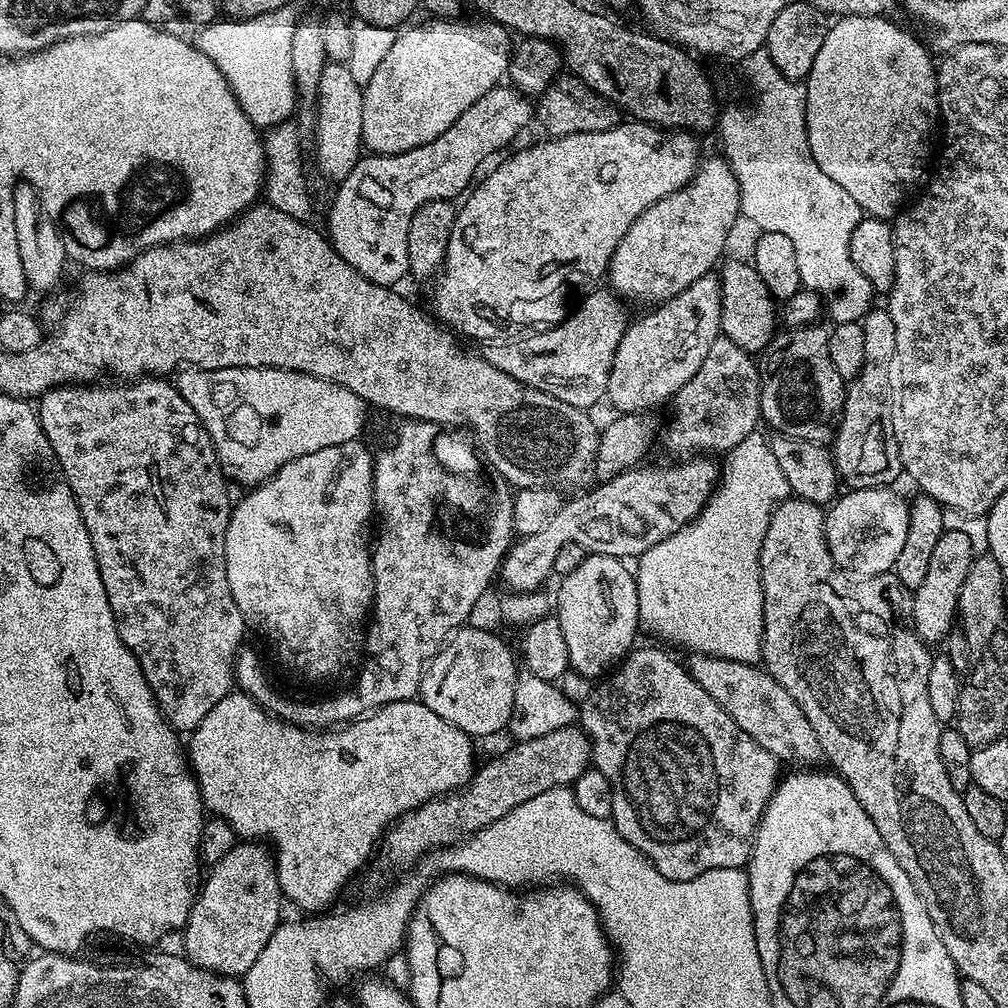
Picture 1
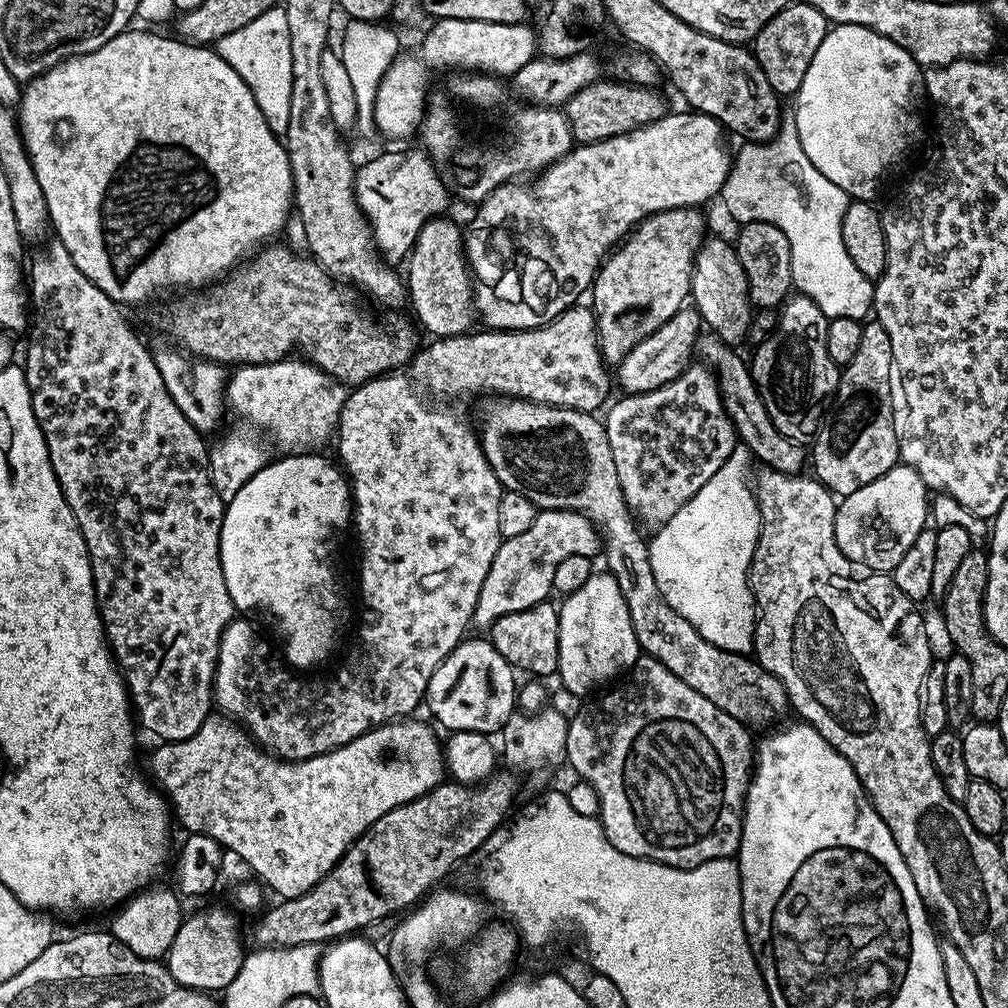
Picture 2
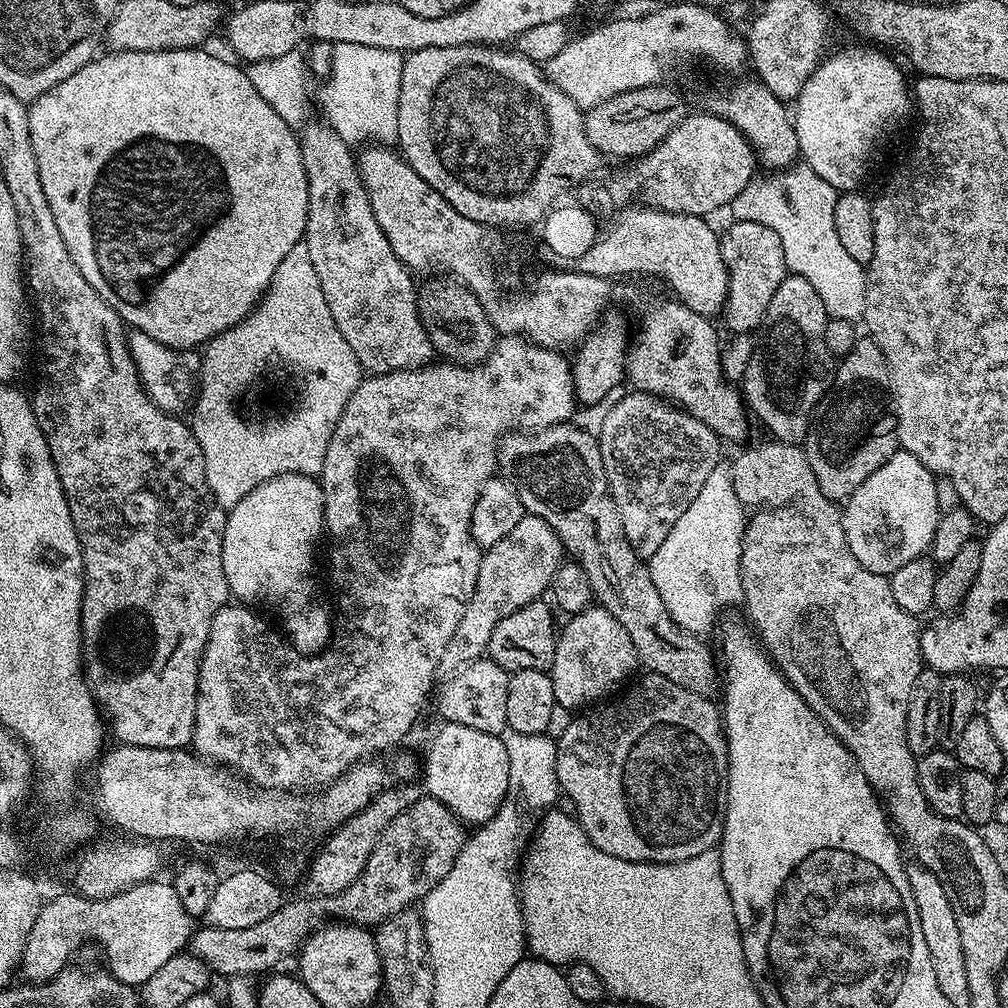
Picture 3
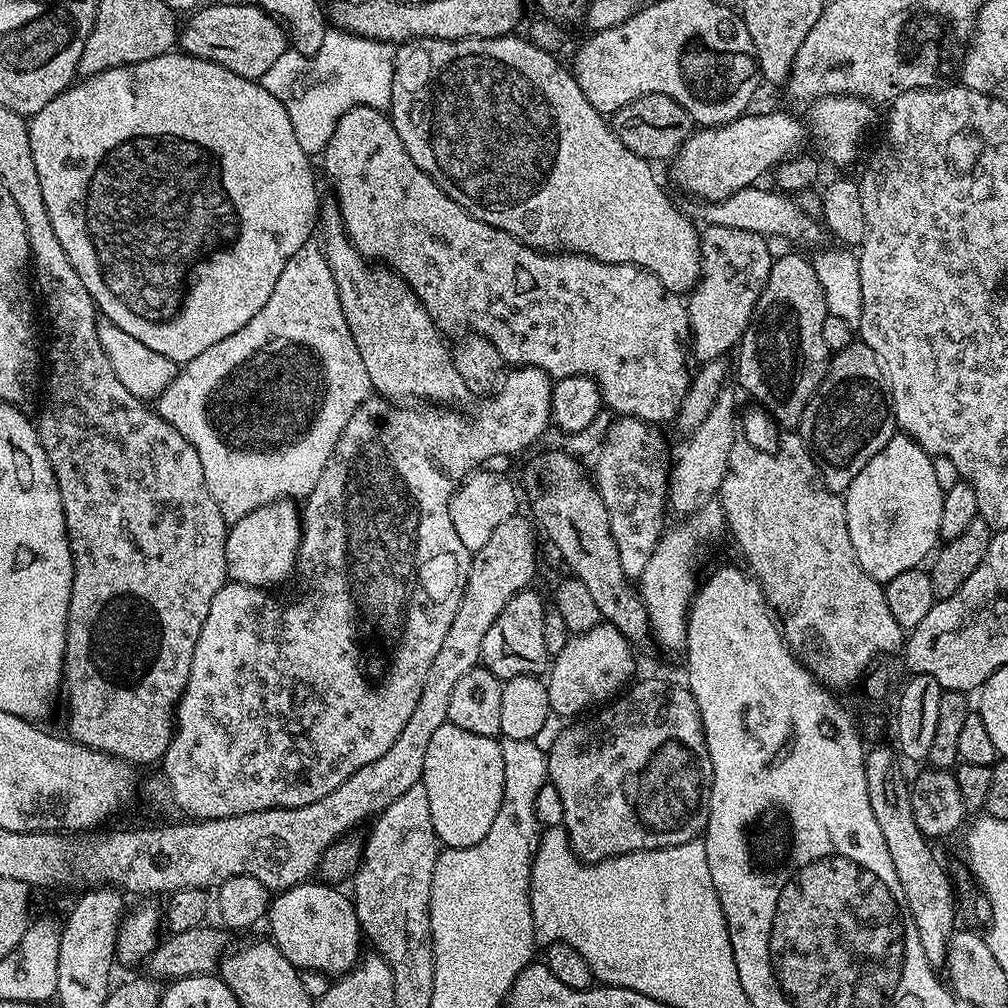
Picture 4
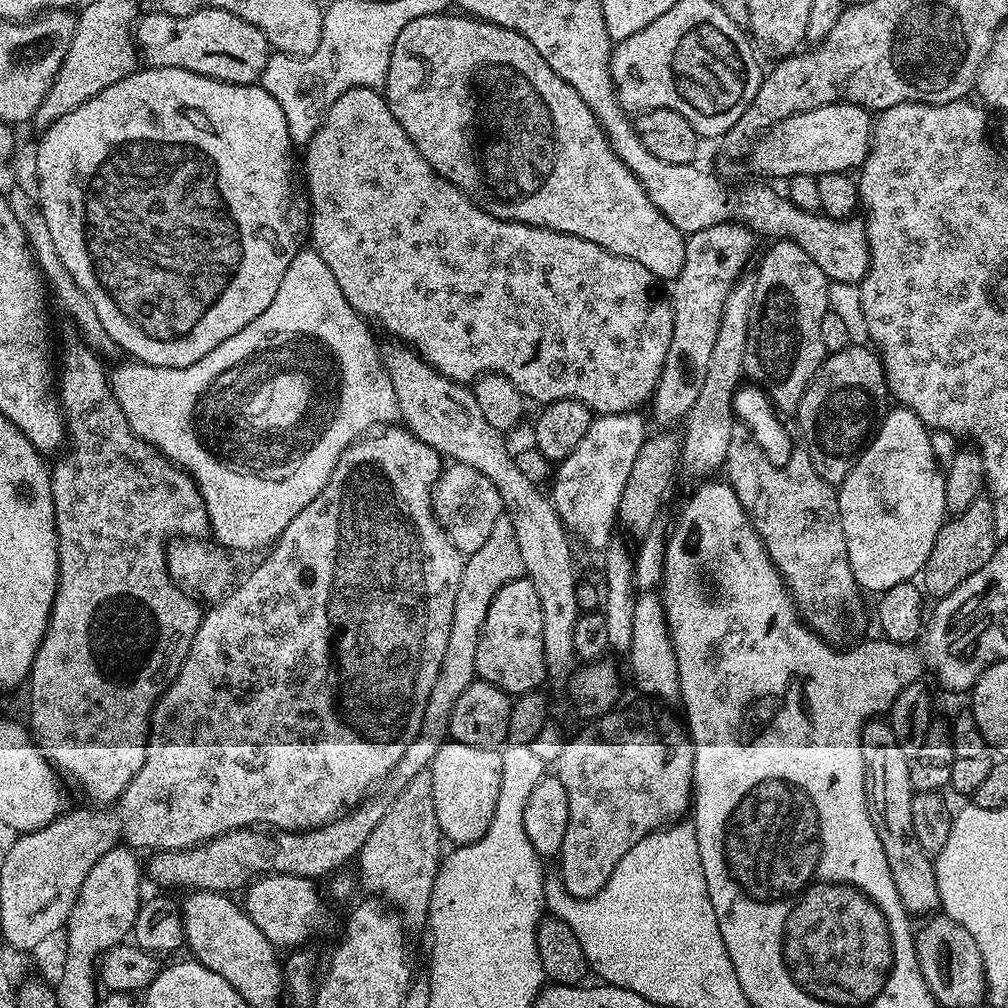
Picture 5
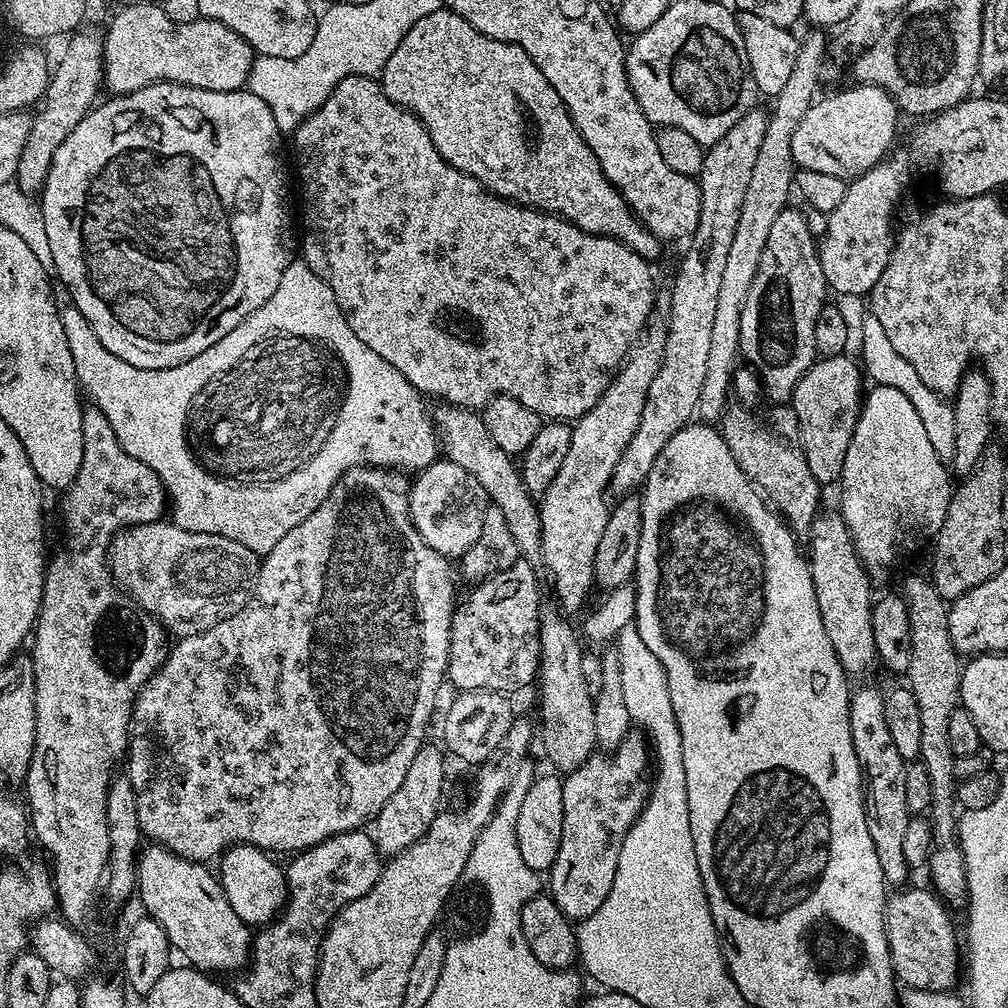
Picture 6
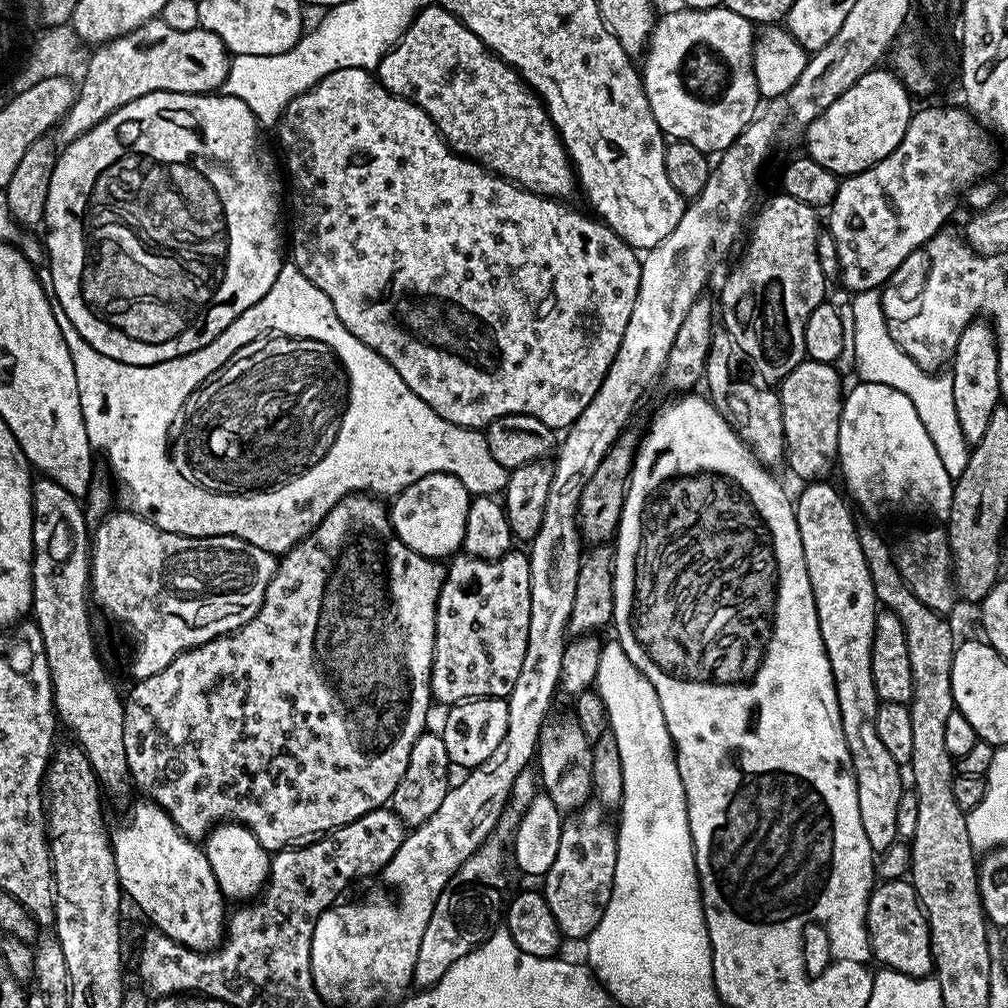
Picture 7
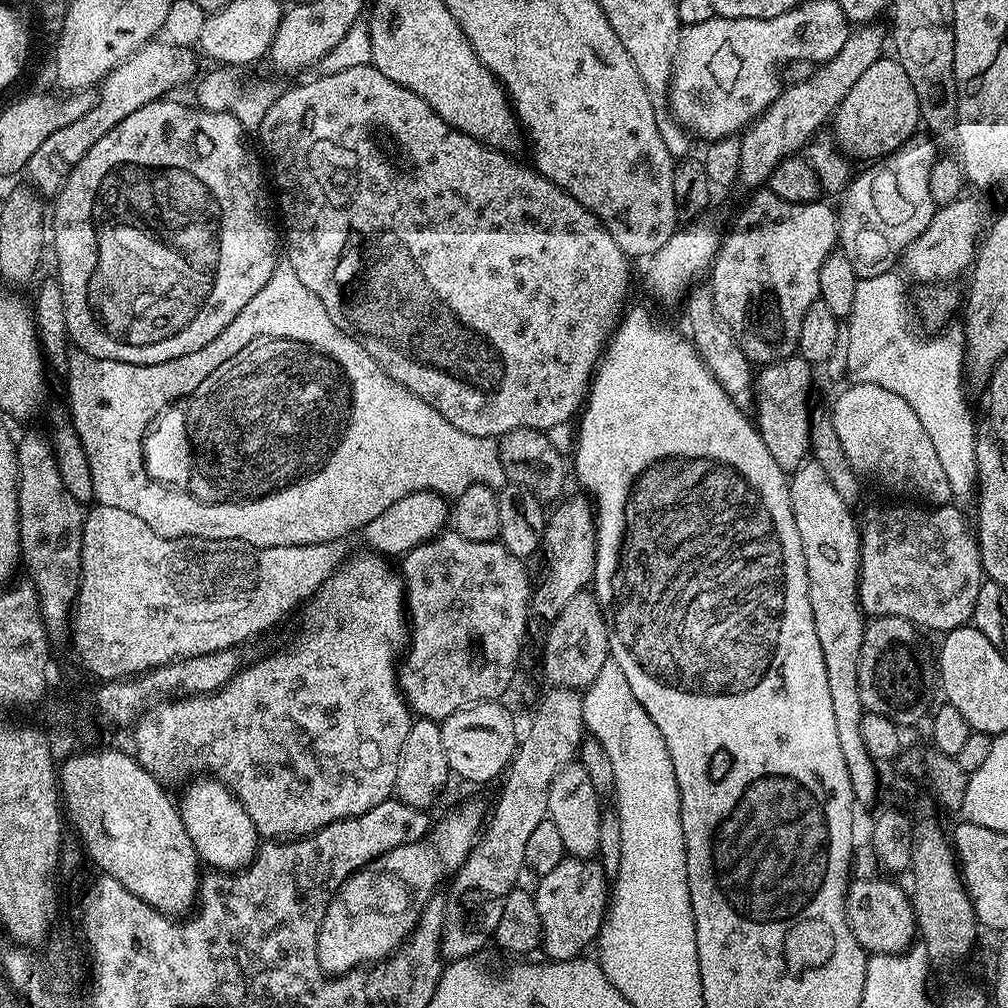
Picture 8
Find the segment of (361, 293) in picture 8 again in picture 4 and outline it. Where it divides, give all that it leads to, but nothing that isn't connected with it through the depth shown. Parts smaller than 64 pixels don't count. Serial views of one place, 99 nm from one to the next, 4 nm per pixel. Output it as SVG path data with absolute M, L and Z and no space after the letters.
M357 106L346 110L346 114L342 114L342 118L337 122L334 134L330 134L330 142L324 147L322 159L324 159L324 172L332 179L332 188L336 191L334 203L340 209L340 217L344 223L348 241L360 251L365 260L383 262L397 276L401 276L420 299L437 328L445 333L456 332L459 328L468 328L464 330L486 337L498 350L498 354L502 354L505 365L537 368L545 372L547 376L551 376L553 381L571 376L586 376L598 386L601 401L607 407L609 404L616 411L617 417L637 416L639 420L647 420L652 426L663 425L663 420L671 421L675 417L683 398L687 396L690 381L690 371L688 372L690 356L686 351L686 341L690 336L688 306L677 293L666 290L666 286L662 286L662 282L658 282L654 274L633 264L598 262L593 256L579 256L578 253L567 250L559 254L545 254L539 252L537 248L526 246L518 238L506 234L506 230L498 230L474 218L469 212L462 210L462 206L458 206L454 198L445 194L438 186L438 182L430 178L430 174L414 166L410 154L406 154L406 146L402 138L398 138L398 130L394 130L391 119L381 109Z

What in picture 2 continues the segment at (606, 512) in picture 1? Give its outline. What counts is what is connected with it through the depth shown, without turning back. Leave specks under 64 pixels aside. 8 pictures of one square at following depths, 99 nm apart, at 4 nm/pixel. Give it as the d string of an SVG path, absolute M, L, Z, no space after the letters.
M565 508L537 511L523 534L514 534L501 543L494 562L490 562L490 574L482 582L476 609L472 615L475 627L491 629L495 620L518 610L526 610L535 604L543 604L553 595L554 570L558 562L574 554L595 557L602 548L602 537L597 525L581 512L567 512Z

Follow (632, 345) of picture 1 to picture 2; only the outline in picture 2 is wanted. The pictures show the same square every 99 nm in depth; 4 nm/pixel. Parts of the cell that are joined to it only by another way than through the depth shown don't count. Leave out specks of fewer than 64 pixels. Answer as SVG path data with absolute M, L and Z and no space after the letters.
M685 306L681 308L678 314L668 319L658 330L644 338L638 346L634 346L626 354L626 358L616 366L618 384L622 388L620 390L627 395L648 393L660 385L669 384L674 378L680 376L689 365L690 360L688 358L692 352L694 354L701 330L700 313L695 307Z

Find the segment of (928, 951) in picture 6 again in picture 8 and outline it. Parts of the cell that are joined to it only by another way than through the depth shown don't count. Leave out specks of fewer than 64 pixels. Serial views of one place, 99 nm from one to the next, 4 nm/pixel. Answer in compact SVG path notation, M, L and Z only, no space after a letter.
M853 879L848 886L848 921L854 938L865 952L881 956L882 954L904 954L918 936L916 913L912 910L912 902L907 891L904 892L896 884L888 880Z

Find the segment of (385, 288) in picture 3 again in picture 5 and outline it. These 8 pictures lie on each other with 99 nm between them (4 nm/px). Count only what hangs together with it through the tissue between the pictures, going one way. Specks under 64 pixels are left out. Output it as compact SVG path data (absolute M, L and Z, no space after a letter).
M392 342L388 349L385 347L382 359L384 369L387 370L390 382L394 386L396 400L400 404L398 416L403 427L439 452L441 457L457 464L474 466L474 470L486 474L486 478L494 482L503 511L510 518L510 522L514 522L514 535L518 538L518 550L522 554L527 579L534 582L534 590L538 590L538 602L542 602L542 638L548 680L568 680L578 664L574 650L574 622L582 611L582 605L576 601L576 572L572 569L572 548L568 545L570 536L560 521L559 514L556 513L556 507L545 493L543 496L536 489L535 482L516 465L515 458L508 453L508 444L504 441L507 440L505 433L494 430L494 426L486 422L486 417L478 407L476 393L468 384L460 384L457 380L446 378L438 369L430 367L419 352L400 342Z

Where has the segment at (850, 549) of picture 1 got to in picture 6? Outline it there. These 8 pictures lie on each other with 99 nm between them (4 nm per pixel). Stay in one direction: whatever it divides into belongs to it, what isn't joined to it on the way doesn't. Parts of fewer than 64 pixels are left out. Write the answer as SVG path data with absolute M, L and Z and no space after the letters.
M890 386L873 387L863 397L860 417L854 426L838 481L838 511L844 517L852 535L852 544L869 573L884 572L894 567L911 548L918 547L923 540L931 541L940 533L954 487L948 476L949 469L945 461L934 454L934 446L930 446L930 438L922 427L922 418L918 418L918 410L914 410L910 398L906 398L902 390L894 390Z

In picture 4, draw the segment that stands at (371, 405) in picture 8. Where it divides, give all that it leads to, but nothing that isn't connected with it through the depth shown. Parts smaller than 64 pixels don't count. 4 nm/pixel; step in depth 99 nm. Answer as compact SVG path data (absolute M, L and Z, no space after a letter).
M303 244L294 254L294 260L286 262L286 267L282 269L282 274L278 277L278 282L274 282L274 290L270 293L270 299L266 301L266 306L242 326L242 330L234 330L230 338L222 338L222 342L214 342L210 350L198 354L189 364L183 365L177 371L175 378L162 390L162 394L154 401L155 411L194 450L198 450L198 458L202 458L202 474L206 478L206 486L212 491L214 502L218 502L218 510L222 510L222 518L229 522L235 522L246 518L254 510L262 506L272 504L276 500L299 501L306 498L318 486L318 478L322 478L322 470L326 470L326 462L342 434L346 430L346 422L350 422L350 414L362 406L364 400L373 395L374 389L370 382L370 374L366 374L366 366L362 362L362 354L358 354L358 346L354 346L354 338L346 326L346 316L342 314L342 302L338 302L338 290L334 286L333 275L326 258L322 254L308 256L310 248L308 244Z

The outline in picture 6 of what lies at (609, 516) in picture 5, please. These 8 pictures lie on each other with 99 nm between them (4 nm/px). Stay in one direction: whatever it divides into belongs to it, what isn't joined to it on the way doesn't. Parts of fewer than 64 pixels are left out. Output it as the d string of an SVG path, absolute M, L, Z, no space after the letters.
M649 323L639 341L633 344L628 358L616 371L608 388L598 398L598 402L586 415L575 421L570 438L570 450L566 450L566 458L562 461L562 470L554 474L554 482L544 491L539 501L540 510L540 556L544 560L544 568L552 579L552 588L556 591L556 600L565 613L576 612L584 604L588 591L594 588L594 560L598 542L601 541L602 530L606 527L609 505L604 505L604 491L609 491L612 475L618 466L618 458L626 450L630 438L634 438L634 430L642 418L642 406L646 406L646 394L650 394L650 382L654 382L654 374L658 374L658 366L662 362L662 354L666 346L666 328L663 323Z

